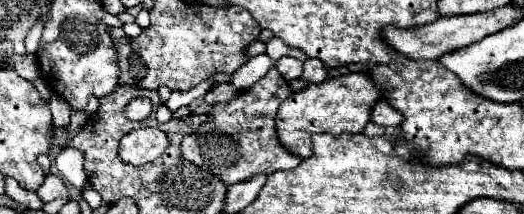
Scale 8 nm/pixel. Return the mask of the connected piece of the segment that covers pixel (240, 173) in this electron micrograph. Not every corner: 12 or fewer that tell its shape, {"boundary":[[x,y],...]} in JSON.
{"boundary":[[272,66],[214,104],[182,156],[226,186],[296,168],[274,130],[290,84]]}

